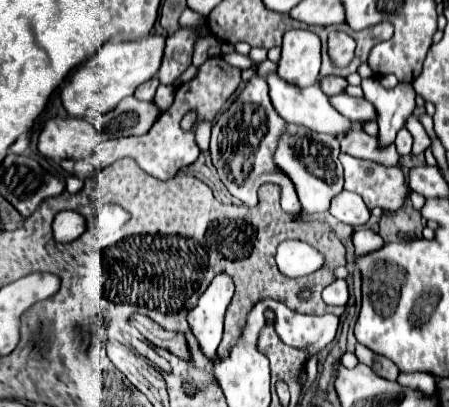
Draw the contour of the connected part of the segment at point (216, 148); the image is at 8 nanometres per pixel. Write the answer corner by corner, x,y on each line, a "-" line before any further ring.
255,75
247,83
247,87
239,93
235,103
223,115
217,117
213,133
211,133
211,153
223,153
217,165
227,169
223,171
221,177
233,197
241,199
247,207
255,207
257,189
263,183
277,183
281,187
281,207
289,215
297,217
301,213
301,205
299,205
295,187
291,185
291,179
285,173
279,173
279,169
275,169
275,161
271,157
271,153
275,153
275,145
279,143
279,133
283,133
283,129
287,129
287,121
283,121
283,117
275,113
275,107
271,105
271,99
267,93
267,81

